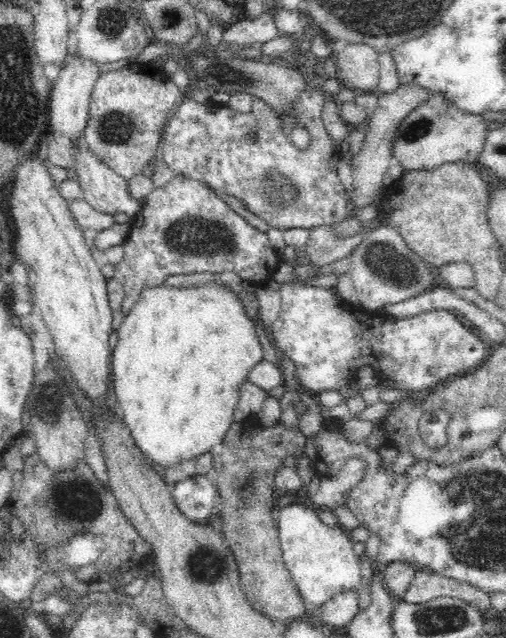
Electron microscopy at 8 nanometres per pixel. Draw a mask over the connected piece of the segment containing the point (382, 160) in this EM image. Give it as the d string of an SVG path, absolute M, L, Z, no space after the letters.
M415 82L405 83L390 93L380 94L378 106L372 116L368 118L368 131L366 132L365 144L363 148L354 156L350 157L352 165L352 188L348 194L351 212L355 208L365 208L369 204L378 202L380 191L384 190L383 175L393 164L393 148L395 132L401 126L403 118L415 110L419 104L423 104L427 98L433 94L429 90L423 89L422 86Z

